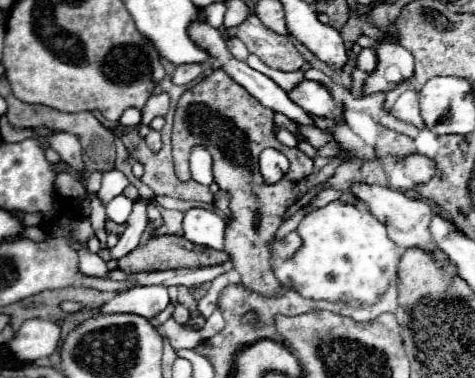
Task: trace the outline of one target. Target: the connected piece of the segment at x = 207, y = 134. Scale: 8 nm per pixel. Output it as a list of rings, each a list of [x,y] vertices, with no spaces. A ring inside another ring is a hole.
[[[216,68],[212,74],[202,78],[194,88],[186,90],[178,104],[172,128],[174,146],[174,168],[182,182],[191,180],[190,152],[196,144],[204,146],[214,158],[214,180],[220,190],[230,196],[230,220],[224,234],[224,250],[230,254],[234,268],[242,276],[242,284],[260,294],[280,294],[280,282],[270,268],[270,242],[280,228],[286,210],[298,200],[296,186],[312,174],[312,158],[298,148],[284,146],[274,134],[274,112],[262,106],[244,86],[234,82],[224,70]],[[264,148],[280,150],[288,160],[290,168],[282,180],[268,184],[258,168],[258,156]]]

